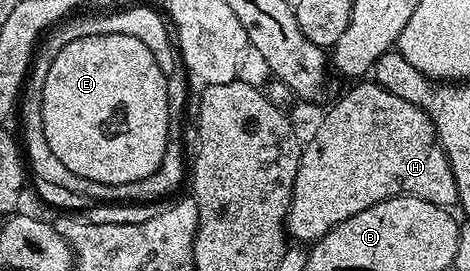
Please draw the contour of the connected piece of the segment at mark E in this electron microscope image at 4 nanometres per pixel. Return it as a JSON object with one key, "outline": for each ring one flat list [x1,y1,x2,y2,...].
{"outline":[[95,34,67,42,55,54,55,62,47,70,47,82,43,82,43,134,47,134,47,146,71,174,91,182,139,182,139,178,155,174,163,162,163,150,167,150,171,95,168,83,161,61,131,34]]}

